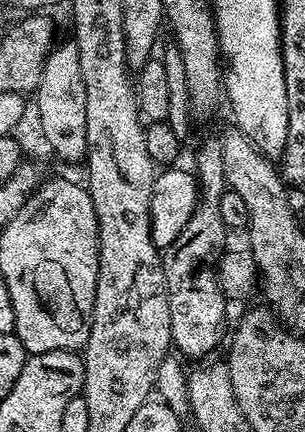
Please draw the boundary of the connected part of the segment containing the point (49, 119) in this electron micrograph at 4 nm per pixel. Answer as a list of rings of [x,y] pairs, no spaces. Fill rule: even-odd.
[[[74,39],[56,43],[45,58],[39,84],[33,93],[33,108],[39,111],[39,128],[47,144],[67,164],[75,164],[87,155],[85,138],[85,82],[81,79],[81,58]]]

